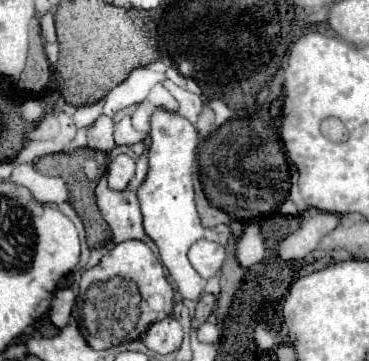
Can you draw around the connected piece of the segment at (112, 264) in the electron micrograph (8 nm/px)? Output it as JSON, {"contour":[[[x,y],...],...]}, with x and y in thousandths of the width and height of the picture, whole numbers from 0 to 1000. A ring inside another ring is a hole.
{"contour":[[[339,665],[339,670],[317,676],[290,709],[279,709],[279,720],[257,742],[225,753],[220,787],[214,787],[214,814],[225,820],[230,803],[252,781],[263,781],[263,776],[295,776],[306,765],[355,770],[355,776],[371,781],[371,792],[382,803],[388,837],[382,837],[382,881],[377,881],[377,898],[371,898],[371,925],[388,925],[415,892],[431,892],[431,886],[463,875],[463,864],[469,864],[469,798],[463,798],[463,787],[447,770],[447,753],[442,753],[436,726],[425,720],[425,709],[409,698],[409,687],[398,676],[388,676],[382,665]],[[425,820],[436,820],[436,825],[425,825]]]}

